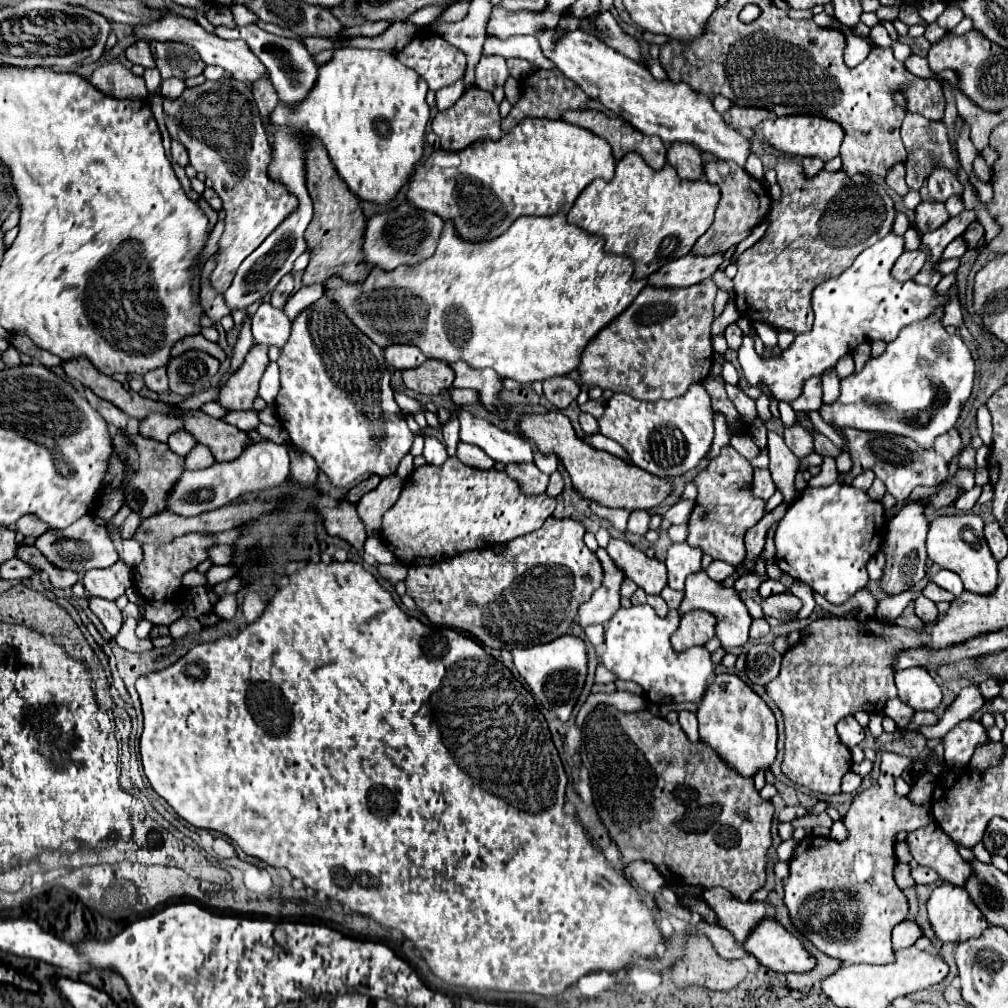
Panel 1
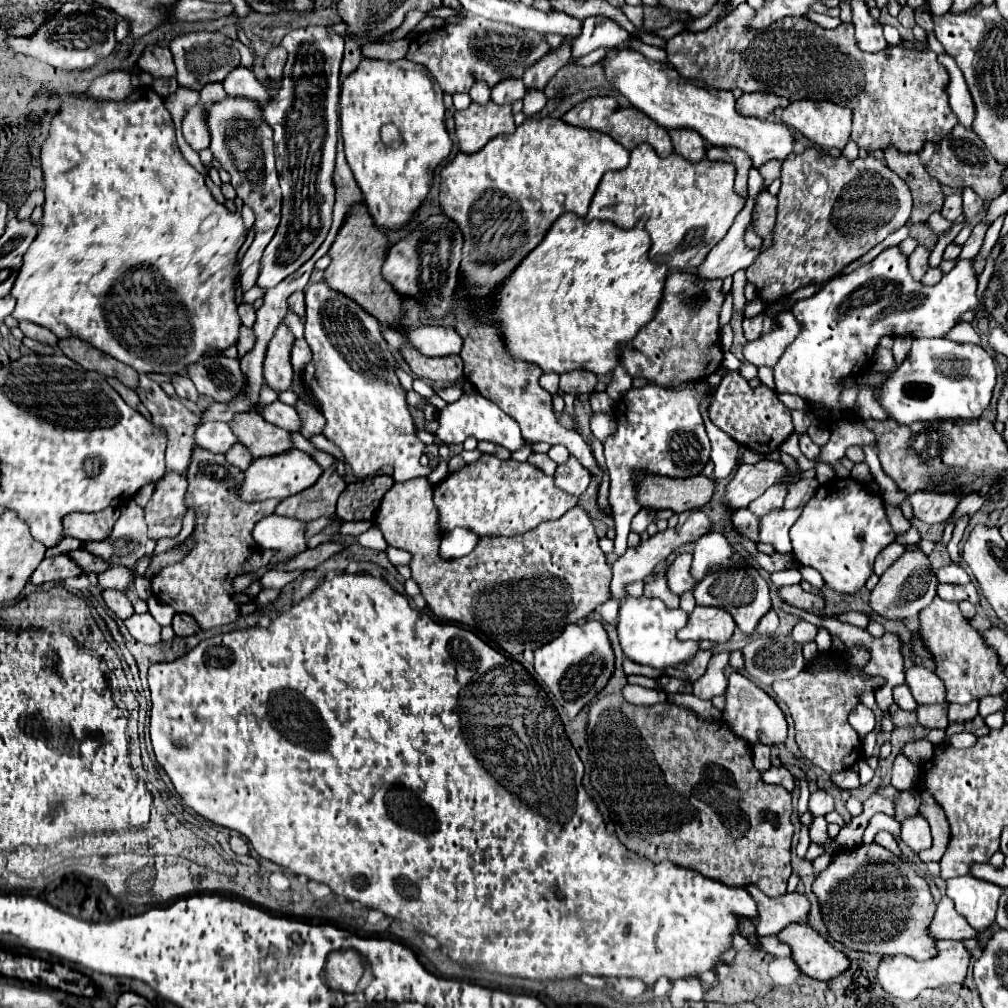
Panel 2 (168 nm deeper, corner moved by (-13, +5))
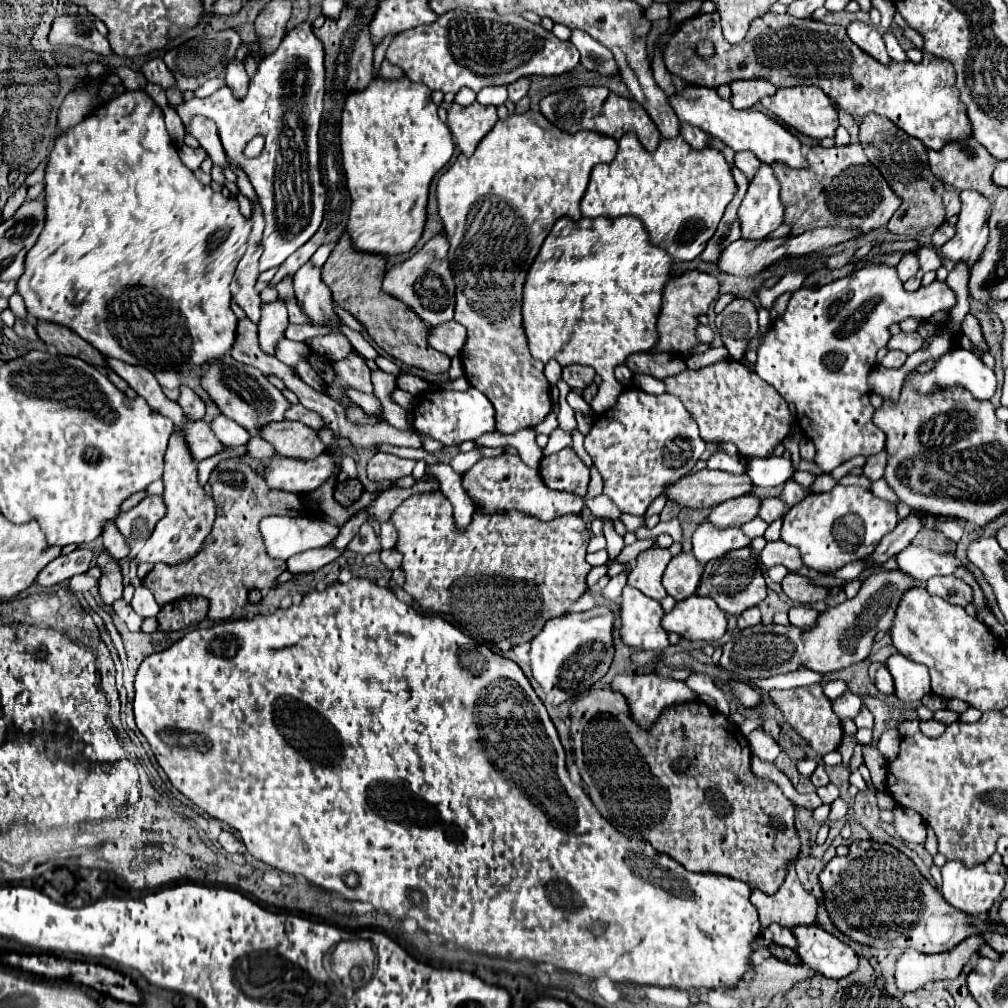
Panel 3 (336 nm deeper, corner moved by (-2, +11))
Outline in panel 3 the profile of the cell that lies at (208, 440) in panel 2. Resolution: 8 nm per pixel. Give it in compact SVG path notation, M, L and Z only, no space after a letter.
M223 415L213 419L211 429L221 439L221 443L227 445L227 447L243 447L251 437L247 429L243 429L239 423L235 423L235 421L231 421Z

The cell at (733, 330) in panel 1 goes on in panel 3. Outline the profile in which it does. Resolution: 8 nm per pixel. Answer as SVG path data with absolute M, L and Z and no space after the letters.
M733 299L717 315L715 327L731 359L741 361L749 341L757 335L757 309L749 299Z

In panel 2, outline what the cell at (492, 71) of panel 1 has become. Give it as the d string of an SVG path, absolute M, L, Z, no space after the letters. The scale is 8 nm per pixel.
M504 79L502 83L496 83L492 87L492 101L494 103L512 103L516 99L522 99L526 93L526 87L522 79Z

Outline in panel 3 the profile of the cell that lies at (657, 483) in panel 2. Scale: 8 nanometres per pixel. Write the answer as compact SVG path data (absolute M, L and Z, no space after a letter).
M703 469L695 475L685 475L677 483L673 483L667 489L667 499L691 507L691 509L703 509L703 507L715 507L727 499L741 497L751 493L751 479L747 473L733 475L727 471L709 471Z

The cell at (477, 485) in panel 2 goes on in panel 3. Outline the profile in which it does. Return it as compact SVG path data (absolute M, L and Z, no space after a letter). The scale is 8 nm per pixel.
M509 453L493 457L493 459L481 459L477 465L473 465L463 475L463 487L469 493L469 497L475 501L475 505L485 511L519 509L543 521L551 521L561 515L571 515L571 513L579 515L585 509L583 497L575 497L573 493L549 489L535 469L527 467L519 457L509 455Z

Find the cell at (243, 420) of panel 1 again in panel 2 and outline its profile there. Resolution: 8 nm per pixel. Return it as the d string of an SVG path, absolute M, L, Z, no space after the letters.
M274 401L272 405L266 405L262 411L260 411L262 419L266 419L268 423L274 423L286 431L298 431L300 429L300 419L294 411L294 407L290 405L284 405L280 401Z

